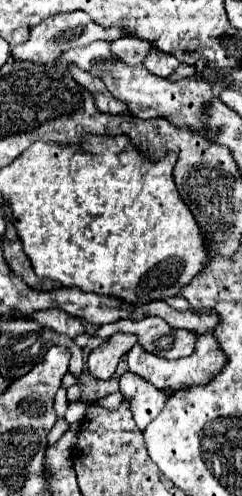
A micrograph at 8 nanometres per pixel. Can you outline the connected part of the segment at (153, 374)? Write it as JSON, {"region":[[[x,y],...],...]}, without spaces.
{"region":[[[208,332],[199,335],[195,345],[195,352],[188,357],[177,360],[165,360],[165,358],[157,358],[155,354],[149,354],[145,350],[141,350],[141,346],[133,346],[127,352],[127,364],[129,364],[129,372],[145,378],[151,386],[159,388],[159,390],[181,390],[185,386],[193,386],[193,384],[201,384],[201,382],[209,382],[209,378],[213,378],[213,374],[217,374],[217,370],[221,368],[221,364],[225,364],[225,358],[221,354],[221,348],[215,340],[213,333]]]}

